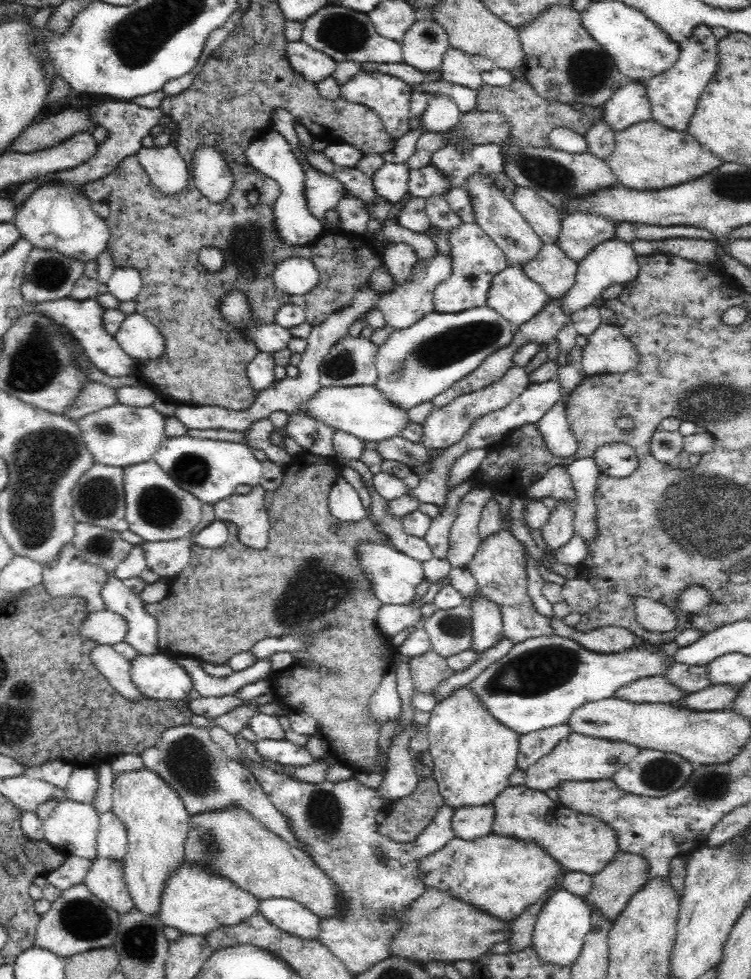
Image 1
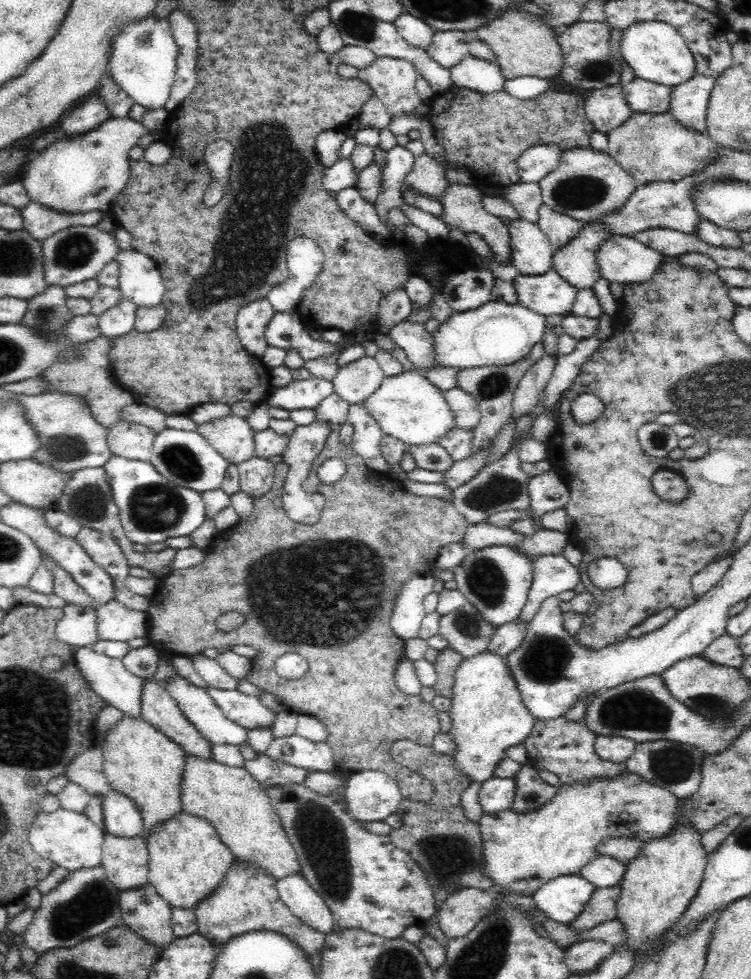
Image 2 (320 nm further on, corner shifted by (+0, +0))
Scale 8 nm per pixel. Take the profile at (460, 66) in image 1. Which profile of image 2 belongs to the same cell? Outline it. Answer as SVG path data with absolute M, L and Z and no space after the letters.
M435 30L430 44L425 49L432 60L449 69L470 55L468 43L474 38L474 32Z

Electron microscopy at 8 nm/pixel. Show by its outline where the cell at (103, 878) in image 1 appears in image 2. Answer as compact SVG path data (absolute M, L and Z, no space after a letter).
M105 833L101 863L121 890L149 882L149 851L144 836L116 837Z

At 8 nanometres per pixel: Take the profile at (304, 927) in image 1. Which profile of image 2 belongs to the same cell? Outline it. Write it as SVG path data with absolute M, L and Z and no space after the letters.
M294 872L294 874L280 878L280 880L277 880L276 887L280 898L286 903L288 909L290 909L299 920L302 920L304 924L323 933L330 932L330 930L335 928L334 916L330 909L328 909L325 900L310 886L309 881L306 880L306 877L301 872Z

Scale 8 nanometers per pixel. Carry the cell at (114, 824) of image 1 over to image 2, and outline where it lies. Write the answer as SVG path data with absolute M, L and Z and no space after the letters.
M110 792L102 802L104 831L116 837L134 837L145 832L142 813L132 798L120 792Z

